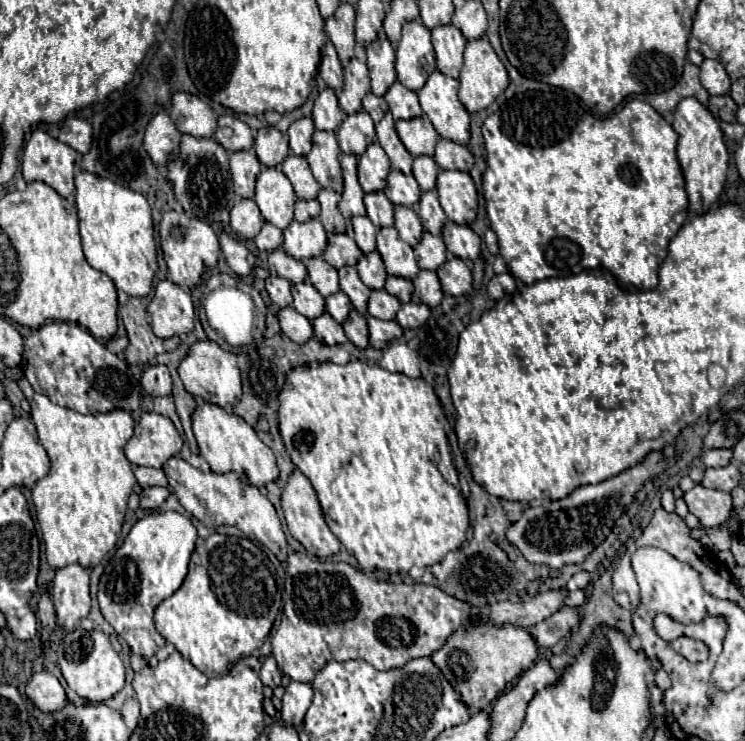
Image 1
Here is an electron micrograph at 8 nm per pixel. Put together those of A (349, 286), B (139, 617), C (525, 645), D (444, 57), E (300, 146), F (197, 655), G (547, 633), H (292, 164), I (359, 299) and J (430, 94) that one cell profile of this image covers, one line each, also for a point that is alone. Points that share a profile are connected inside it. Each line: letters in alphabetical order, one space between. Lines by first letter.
A I
B
C
D
E
F
G
H
J

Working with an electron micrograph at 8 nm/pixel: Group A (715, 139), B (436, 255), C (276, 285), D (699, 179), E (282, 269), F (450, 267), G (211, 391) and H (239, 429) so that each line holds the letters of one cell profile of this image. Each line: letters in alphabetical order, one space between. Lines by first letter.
A D
B
C
E
F
G
H

